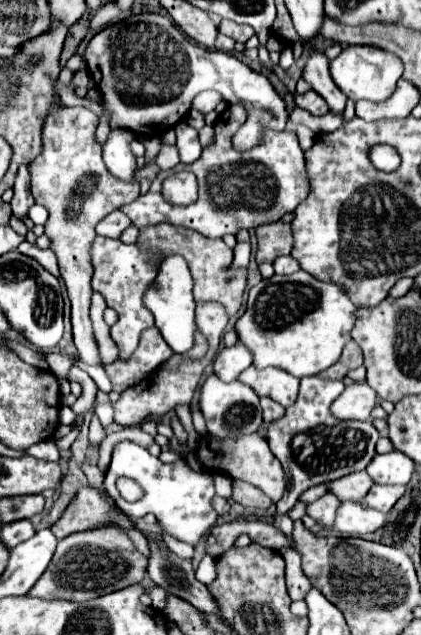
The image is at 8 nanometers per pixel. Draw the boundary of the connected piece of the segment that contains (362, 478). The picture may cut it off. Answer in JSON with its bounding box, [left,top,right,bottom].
[330,471,374,501]

